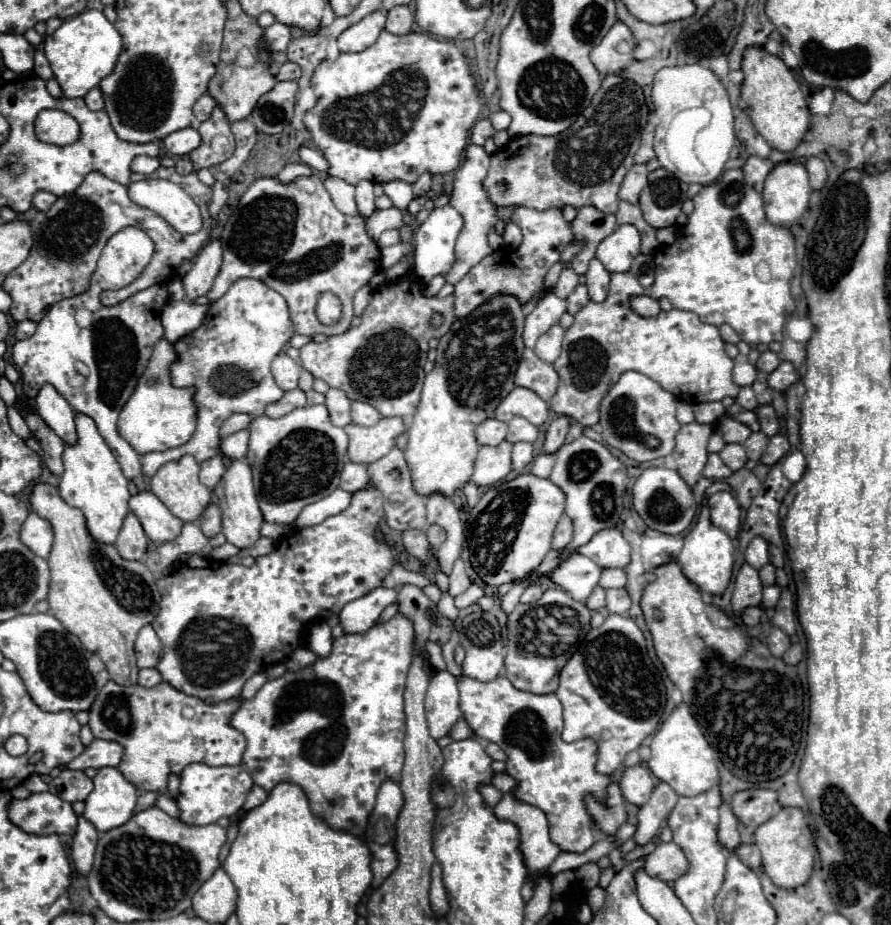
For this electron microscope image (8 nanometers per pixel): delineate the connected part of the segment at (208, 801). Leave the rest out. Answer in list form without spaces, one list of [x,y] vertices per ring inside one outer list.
[[[201,762],[189,764],[181,772],[181,786],[175,798],[179,808],[179,820],[189,826],[207,826],[223,816],[229,818],[241,810],[249,786],[253,786],[253,780],[243,770],[243,766],[207,766]]]

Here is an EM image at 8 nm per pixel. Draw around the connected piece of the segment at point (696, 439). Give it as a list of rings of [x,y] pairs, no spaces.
[[[699,422],[683,424],[677,432],[677,444],[671,456],[677,462],[677,472],[689,488],[693,488],[703,476],[703,468],[707,464],[707,440],[711,434],[713,426],[701,426]]]

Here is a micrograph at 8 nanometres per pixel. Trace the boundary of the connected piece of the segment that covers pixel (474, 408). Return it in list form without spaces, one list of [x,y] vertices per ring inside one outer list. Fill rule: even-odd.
[[[497,294],[477,306],[471,314],[453,322],[451,330],[439,340],[437,346],[437,362],[435,368],[425,376],[425,386],[421,392],[419,408],[413,416],[413,422],[407,430],[409,442],[405,448],[405,460],[409,462],[413,484],[417,494],[429,496],[433,492],[451,496],[457,488],[463,488],[465,482],[473,474],[473,462],[477,450],[481,448],[475,440],[475,428],[487,420],[499,402],[513,390],[513,378],[517,370],[517,362],[523,354],[523,322],[525,314],[521,310],[521,302],[513,294]]]

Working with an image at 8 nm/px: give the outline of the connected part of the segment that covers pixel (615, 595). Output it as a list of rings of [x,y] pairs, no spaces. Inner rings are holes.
[[[609,588],[607,590],[607,610],[611,614],[627,614],[631,606],[631,598],[625,588]]]

